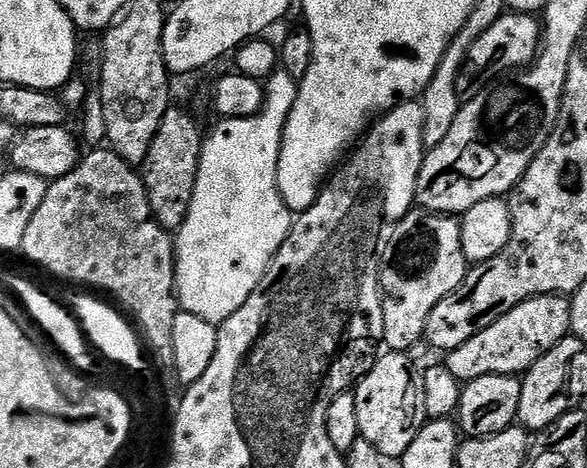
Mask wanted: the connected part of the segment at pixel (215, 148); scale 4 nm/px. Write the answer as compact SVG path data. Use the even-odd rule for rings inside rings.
M273 76L267 79L264 107L257 114L249 118L217 121L217 126L209 134L207 131L200 153L198 180L194 184L194 200L190 200L190 212L174 238L176 292L178 306L183 313L202 316L202 320L217 324L234 316L234 312L238 312L238 308L250 300L250 292L258 288L262 276L266 276L266 268L270 268L273 256L292 231L294 214L282 200L276 173L284 125L294 108L297 89L297 79Z

